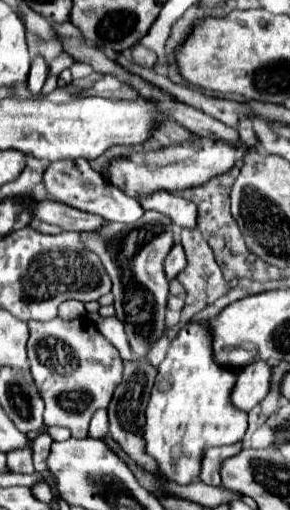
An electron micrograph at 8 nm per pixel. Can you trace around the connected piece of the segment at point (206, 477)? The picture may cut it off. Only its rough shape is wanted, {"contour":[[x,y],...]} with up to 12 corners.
{"contour":[[242,443],[232,447],[212,447],[202,461],[200,481],[220,485],[218,467],[236,455]]}

